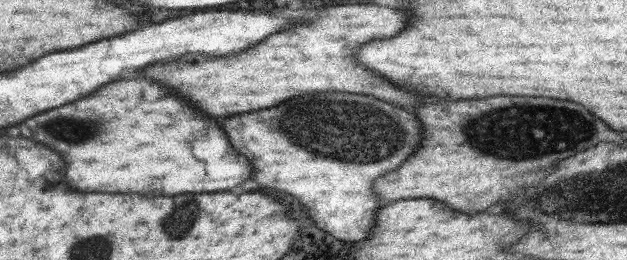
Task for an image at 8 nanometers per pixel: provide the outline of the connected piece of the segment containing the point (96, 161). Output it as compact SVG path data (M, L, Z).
M143 76L123 79L115 84L103 84L103 88L93 92L93 96L89 94L87 100L79 100L75 104L67 104L63 108L39 114L31 120L25 120L19 128L25 138L55 148L63 156L63 160L67 160L67 178L77 190L109 194L141 192L147 196L155 196L157 188L161 188L163 196L175 196L185 192L229 190L237 186L237 182L241 184L251 176L251 164L243 156L237 158L237 152L231 148L227 136L223 136L225 132L217 122L209 120L203 114L197 114L179 96L175 96L173 102L173 94L167 88Z

